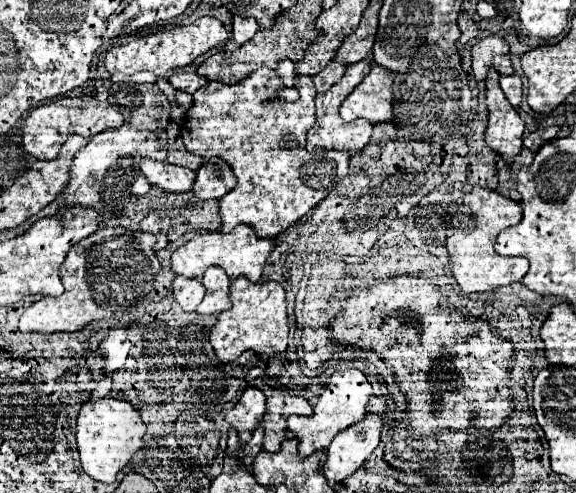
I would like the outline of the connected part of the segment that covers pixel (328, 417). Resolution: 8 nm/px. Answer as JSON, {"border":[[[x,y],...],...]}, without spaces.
{"border":[[[346,369],[346,371],[334,373],[330,377],[330,383],[324,387],[324,393],[320,395],[318,403],[314,405],[314,415],[310,415],[310,417],[298,417],[298,415],[288,417],[288,429],[294,433],[294,437],[300,439],[298,453],[302,457],[308,457],[318,449],[326,449],[330,445],[330,441],[340,431],[348,429],[350,425],[354,425],[356,421],[360,421],[366,415],[366,405],[370,401],[370,395],[372,395],[372,385],[362,371]]]}

